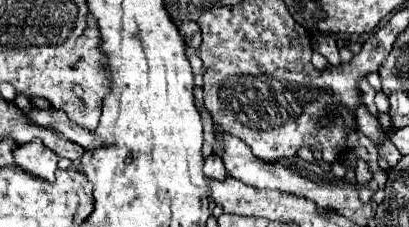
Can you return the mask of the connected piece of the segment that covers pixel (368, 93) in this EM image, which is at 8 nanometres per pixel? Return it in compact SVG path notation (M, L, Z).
M366 77L360 79L359 87L363 92L362 99L371 115L377 118L378 110L374 103L375 89L368 83Z

